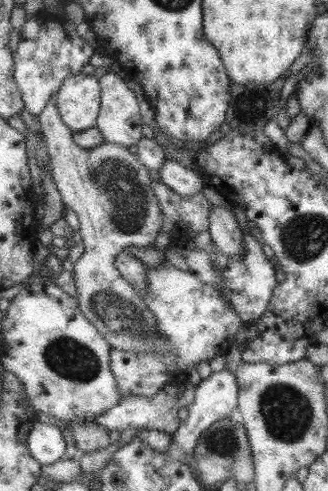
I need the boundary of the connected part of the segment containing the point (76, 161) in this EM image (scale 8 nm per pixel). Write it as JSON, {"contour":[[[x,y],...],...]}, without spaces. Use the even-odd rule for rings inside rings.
{"contour":[[[55,94],[45,108],[39,114],[41,133],[47,143],[47,152],[50,156],[50,173],[55,180],[55,186],[61,194],[64,205],[73,209],[80,222],[79,234],[81,234],[84,252],[73,265],[73,279],[76,286],[76,299],[79,310],[85,318],[95,326],[99,334],[110,344],[111,348],[124,351],[135,351],[136,353],[151,353],[162,357],[176,357],[174,346],[162,338],[156,330],[155,315],[143,302],[139,290],[127,283],[121,277],[119,269],[114,265],[116,256],[129,246],[145,247],[151,246],[159,230],[162,227],[162,212],[158,200],[151,188],[152,180],[149,177],[148,168],[140,163],[135,154],[127,147],[119,144],[99,144],[93,149],[80,148],[74,144],[72,131],[60,117],[56,107]]]}

